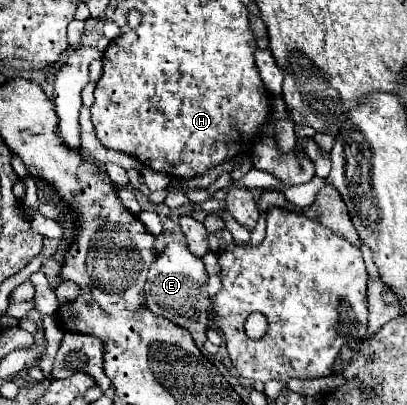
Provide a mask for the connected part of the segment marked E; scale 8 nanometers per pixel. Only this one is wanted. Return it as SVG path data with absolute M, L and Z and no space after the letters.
M168 243L162 253L156 255L156 261L150 265L148 279L146 279L146 305L156 315L162 315L170 321L180 323L190 331L194 341L202 345L206 337L206 323L210 323L210 297L204 293L202 285L206 283L206 271L202 259L192 255L186 247L186 243Z

